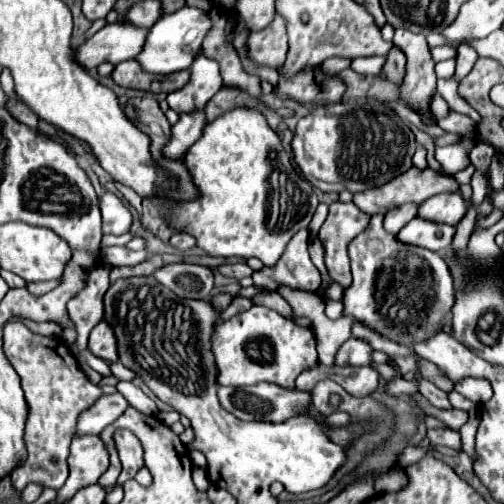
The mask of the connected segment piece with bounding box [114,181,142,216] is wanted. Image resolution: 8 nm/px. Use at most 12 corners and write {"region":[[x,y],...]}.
{"region":[[114,182],[128,204],[142,215],[142,198],[131,188]]}

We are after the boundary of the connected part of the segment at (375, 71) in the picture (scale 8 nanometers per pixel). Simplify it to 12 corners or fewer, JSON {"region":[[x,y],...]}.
{"region":[[386,57],[352,59],[352,69],[380,75]]}

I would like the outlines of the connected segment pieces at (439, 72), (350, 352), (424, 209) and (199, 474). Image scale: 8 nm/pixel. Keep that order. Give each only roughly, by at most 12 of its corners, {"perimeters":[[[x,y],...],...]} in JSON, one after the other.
{"perimeters":[[[448,59],[435,65],[437,78],[454,75],[456,59]],[[348,339],[338,349],[336,365],[370,365],[372,347]],[[460,193],[434,195],[418,217],[456,225],[468,209]],[[204,467],[192,471],[194,485],[198,491],[206,491],[210,487],[208,475]]]}

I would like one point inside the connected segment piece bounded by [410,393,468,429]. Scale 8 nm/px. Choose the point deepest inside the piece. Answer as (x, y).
(453, 418)

